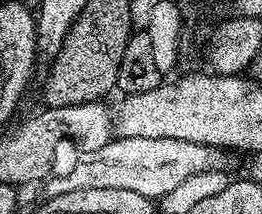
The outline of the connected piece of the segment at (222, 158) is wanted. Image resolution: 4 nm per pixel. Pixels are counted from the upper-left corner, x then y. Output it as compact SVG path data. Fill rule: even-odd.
M117 136L107 142L107 146L99 146L99 150L78 155L77 161L73 164L73 169L66 176L61 176L58 180L48 181L49 196L67 194L67 190L92 190L92 188L113 188L114 190L131 190L135 194L143 194L150 198L160 198L165 196L179 182L191 178L195 174L204 172L216 172L225 174L229 168L230 153L224 148L212 148L206 144L196 144L195 142L183 142L179 138L127 138Z

